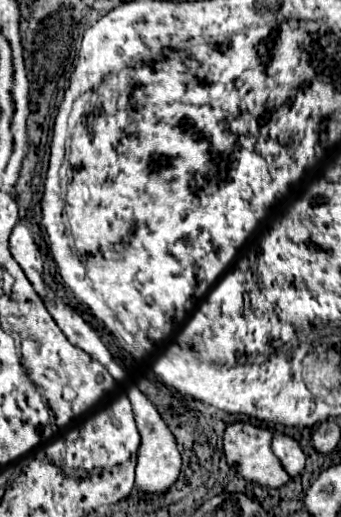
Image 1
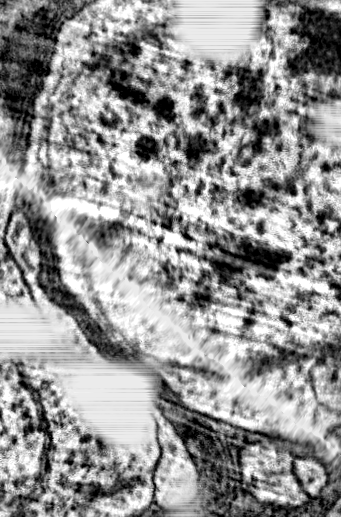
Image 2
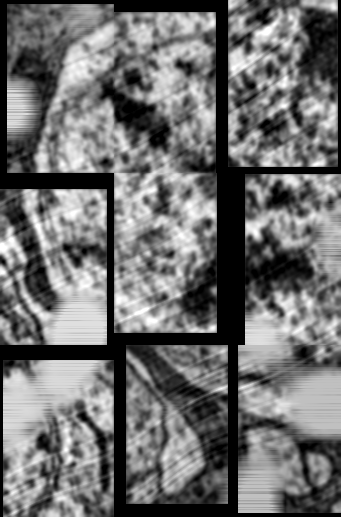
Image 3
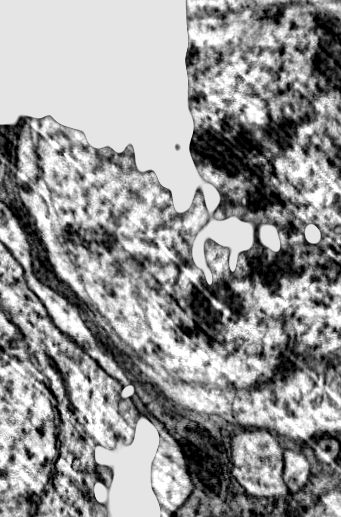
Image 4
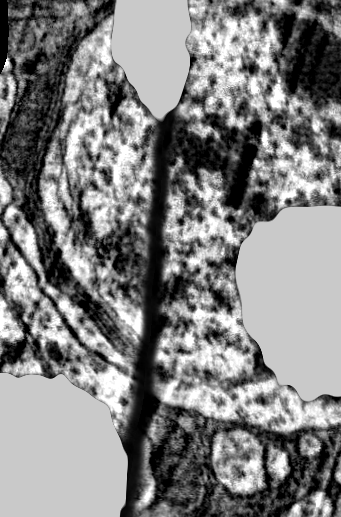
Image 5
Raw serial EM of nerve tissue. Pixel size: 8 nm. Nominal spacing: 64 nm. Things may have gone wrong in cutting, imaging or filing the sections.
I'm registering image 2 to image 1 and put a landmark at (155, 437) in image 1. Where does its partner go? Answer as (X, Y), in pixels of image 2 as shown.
(176, 453)

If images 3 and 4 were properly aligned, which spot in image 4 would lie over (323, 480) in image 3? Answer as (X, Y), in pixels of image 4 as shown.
(304, 483)

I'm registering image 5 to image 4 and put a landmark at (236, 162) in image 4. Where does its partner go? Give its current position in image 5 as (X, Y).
(214, 161)

